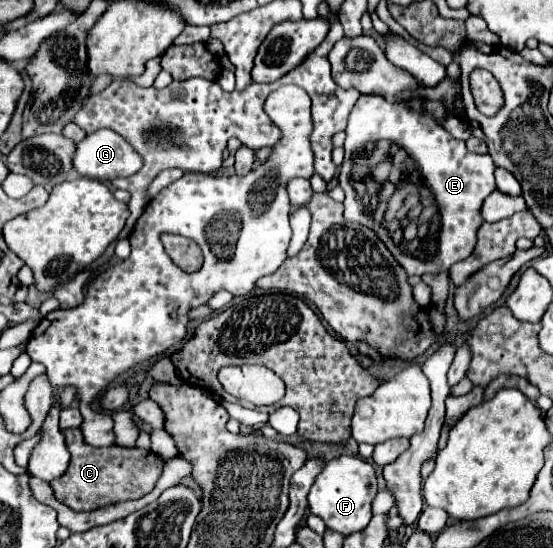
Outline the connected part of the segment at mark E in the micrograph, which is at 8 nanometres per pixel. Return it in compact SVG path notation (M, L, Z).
M371 94L361 96L357 100L357 106L353 106L353 110L349 114L349 124L345 128L345 132L347 132L345 160L341 164L341 174L339 174L339 186L345 190L345 202L343 202L345 204L345 218L351 222L359 222L363 226L375 228L375 224L371 224L371 218L365 214L365 208L359 202L357 192L351 184L353 158L357 158L357 154L363 150L363 146L367 142L389 140L389 142L399 144L415 160L427 188L431 190L431 194L437 202L439 216L441 216L441 228L439 228L439 236L437 236L435 258L421 260L421 258L415 258L415 256L403 254L403 252L393 254L401 262L401 266L405 266L405 272L409 276L413 276L413 274L423 276L425 272L445 272L455 262L467 258L473 252L473 246L477 242L477 226L481 226L481 220L483 220L479 214L479 208L481 208L485 196L489 196L495 190L493 158L489 154L481 156L481 154L469 152L465 148L465 142L453 138L449 132L445 132L439 126L439 121L450 116L440 100L420 99L423 100L423 105L429 114L409 112L403 106L403 102L391 104L381 96L371 96Z

